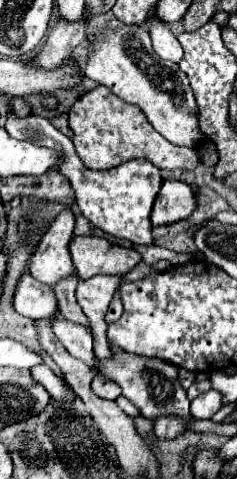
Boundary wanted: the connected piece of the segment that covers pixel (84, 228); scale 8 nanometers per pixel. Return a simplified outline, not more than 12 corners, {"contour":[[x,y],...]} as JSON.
{"contour":[[84,215],[76,217],[74,235],[98,235],[108,239]]}

